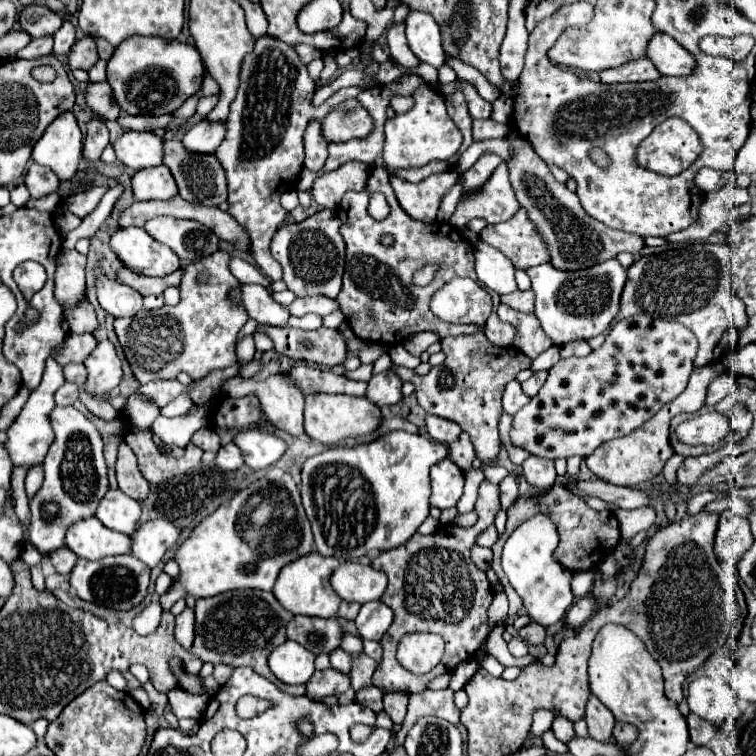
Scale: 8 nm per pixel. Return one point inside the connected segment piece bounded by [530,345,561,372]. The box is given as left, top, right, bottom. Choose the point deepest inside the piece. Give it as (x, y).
(547, 359)

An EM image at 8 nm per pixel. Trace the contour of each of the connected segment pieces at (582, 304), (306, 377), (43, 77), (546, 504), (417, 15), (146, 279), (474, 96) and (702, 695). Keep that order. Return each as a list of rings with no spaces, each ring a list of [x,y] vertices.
[[[616,258],[578,272],[562,272],[550,264],[540,264],[528,268],[526,274],[530,276],[532,290],[536,292],[536,316],[544,332],[558,346],[572,340],[590,340],[602,334],[618,314],[626,270]]]
[[[294,366],[290,372],[296,386],[302,390],[304,396],[328,392],[328,394],[350,394],[350,396],[364,396],[368,384],[338,376],[328,370],[318,370],[310,366]]]
[[[42,65],[39,67],[36,67],[32,71],[33,77],[43,83],[51,82],[56,77],[56,71],[49,65]]]
[[[554,484],[552,490],[548,494],[540,494],[532,500],[518,500],[510,512],[508,512],[508,522],[506,522],[506,532],[502,534],[502,538],[492,546],[494,550],[494,562],[492,562],[492,570],[496,572],[498,580],[502,582],[504,586],[504,592],[508,596],[509,602],[509,612],[506,620],[504,620],[504,625],[507,624],[508,619],[514,615],[517,615],[518,611],[522,608],[522,600],[516,596],[516,591],[512,588],[511,584],[506,578],[506,574],[501,566],[501,555],[503,551],[503,546],[506,538],[526,520],[530,520],[532,516],[538,516],[538,514],[544,514],[548,516],[556,528],[558,528],[558,534],[560,534],[560,544],[558,548],[554,550],[554,558],[566,566],[568,570],[572,572],[580,572],[580,570],[588,570],[592,566],[596,566],[598,562],[602,562],[602,558],[598,558],[598,552],[600,554],[610,554],[614,550],[614,546],[618,544],[620,540],[620,528],[618,528],[618,520],[614,518],[612,512],[608,510],[592,510],[590,506],[586,506],[586,502],[572,494],[570,490],[566,490],[562,484]]]
[[[410,10],[406,16],[406,36],[412,52],[420,62],[440,68],[446,60],[446,54],[440,44],[440,28],[428,12]]]
[[[122,268],[118,272],[118,282],[134,288],[136,292],[140,292],[142,296],[150,296],[150,294],[164,294],[166,288],[170,286],[180,286],[180,278],[182,278],[184,270],[176,270],[174,274],[168,274],[164,278],[150,278],[150,276],[144,276],[144,274],[136,274],[132,272],[130,268]]]
[[[456,78],[454,82],[448,82],[448,84],[442,84],[440,86],[440,92],[446,96],[446,94],[454,94],[456,90],[460,90],[466,98],[466,104],[468,104],[468,110],[470,110],[470,116],[472,118],[490,118],[490,112],[492,112],[492,104],[486,102],[476,86],[472,82],[466,82],[462,78]]]
[[[696,678],[688,688],[688,708],[708,722],[724,722],[726,718],[738,718],[736,694],[712,678]]]

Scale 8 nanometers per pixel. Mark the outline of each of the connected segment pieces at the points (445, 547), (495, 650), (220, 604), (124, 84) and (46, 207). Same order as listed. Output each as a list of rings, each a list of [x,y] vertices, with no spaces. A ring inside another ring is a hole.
[[[484,480],[478,490],[478,500],[476,500],[478,522],[474,526],[470,528],[442,526],[436,530],[436,534],[430,534],[430,536],[414,534],[406,544],[394,550],[384,550],[372,560],[372,568],[382,570],[388,576],[388,586],[380,602],[390,606],[394,612],[394,622],[380,640],[384,658],[378,670],[374,672],[374,678],[372,678],[374,686],[390,692],[396,692],[396,690],[402,690],[408,694],[422,692],[428,680],[450,672],[450,668],[454,670],[458,662],[474,658],[480,642],[488,634],[486,610],[494,598],[494,592],[486,574],[478,570],[470,560],[470,546],[474,546],[476,536],[482,530],[494,524],[498,510],[500,510],[500,488]],[[416,630],[440,634],[446,642],[444,658],[440,660],[440,664],[422,676],[408,672],[396,660],[396,646],[400,638]]]
[[[498,626],[498,628],[494,628],[494,632],[490,634],[490,638],[488,638],[488,654],[494,656],[494,658],[496,658],[500,664],[504,664],[504,666],[520,666],[520,668],[524,668],[526,664],[534,662],[532,656],[514,658],[514,656],[508,652],[508,648],[506,648],[506,640],[502,638],[502,630],[504,630],[504,626]]]
[[[230,590],[212,598],[196,600],[196,638],[192,646],[192,654],[204,662],[212,664],[228,664],[228,666],[250,666],[260,676],[274,682],[288,694],[302,696],[306,692],[304,686],[286,686],[282,684],[268,668],[268,654],[274,646],[286,642],[286,624],[292,618],[288,610],[280,606],[272,592],[264,590]]]
[[[130,36],[116,46],[108,60],[106,74],[106,82],[120,110],[132,116],[160,116],[176,112],[188,96],[200,90],[204,64],[198,50],[190,44],[156,36]]]
[[[50,194],[50,196],[38,198],[38,200],[30,198],[26,206],[28,206],[28,208],[36,208],[36,210],[40,210],[40,212],[52,212],[52,210],[58,206],[58,202],[60,202],[60,196],[58,196],[58,194]]]

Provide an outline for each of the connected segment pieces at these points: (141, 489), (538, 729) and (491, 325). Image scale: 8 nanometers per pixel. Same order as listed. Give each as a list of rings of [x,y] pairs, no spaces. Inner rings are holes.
[[[122,442],[118,450],[118,462],[116,462],[116,476],[118,476],[118,486],[124,494],[136,500],[144,500],[148,494],[148,480],[140,474],[138,464],[136,464],[136,454]]]
[[[540,710],[538,714],[534,714],[534,722],[532,722],[530,734],[532,734],[534,738],[540,738],[542,732],[552,726],[552,720],[554,720],[554,716],[550,716],[546,710]]]
[[[492,294],[492,302],[494,302],[494,314],[490,314],[490,318],[486,320],[486,324],[482,326],[482,332],[496,346],[510,346],[512,338],[514,338],[514,328],[510,324],[502,322],[496,316],[496,308],[500,304],[500,296],[498,294]]]

